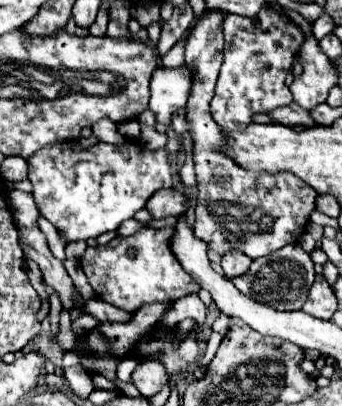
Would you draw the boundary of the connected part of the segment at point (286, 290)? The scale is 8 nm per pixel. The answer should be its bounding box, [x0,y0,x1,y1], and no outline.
[233,244,315,310]

